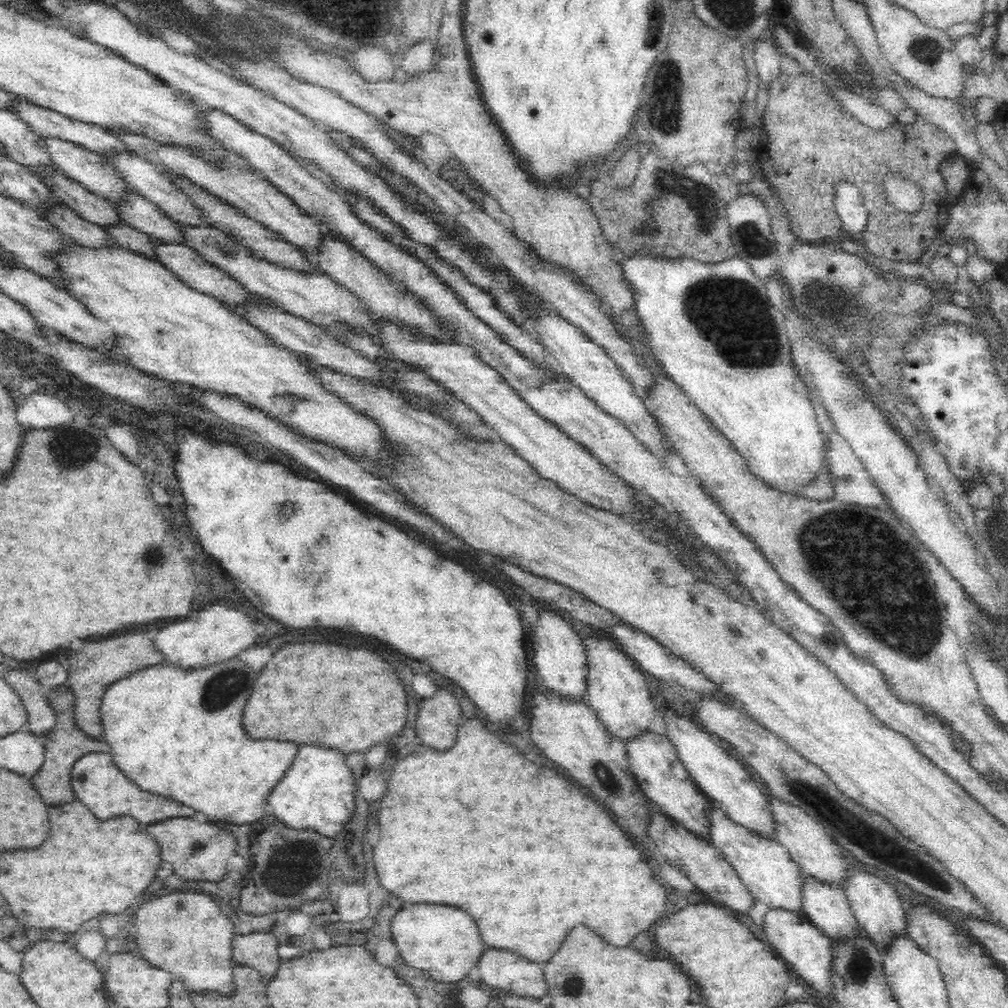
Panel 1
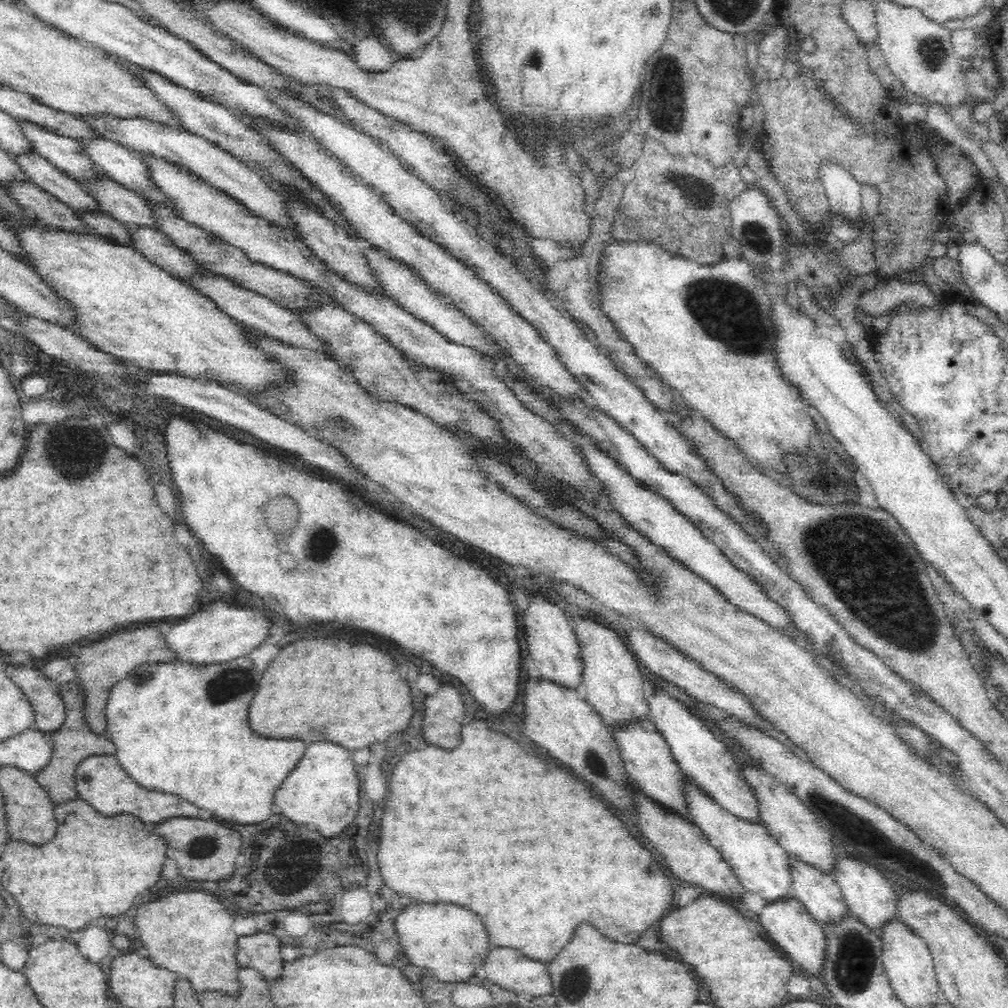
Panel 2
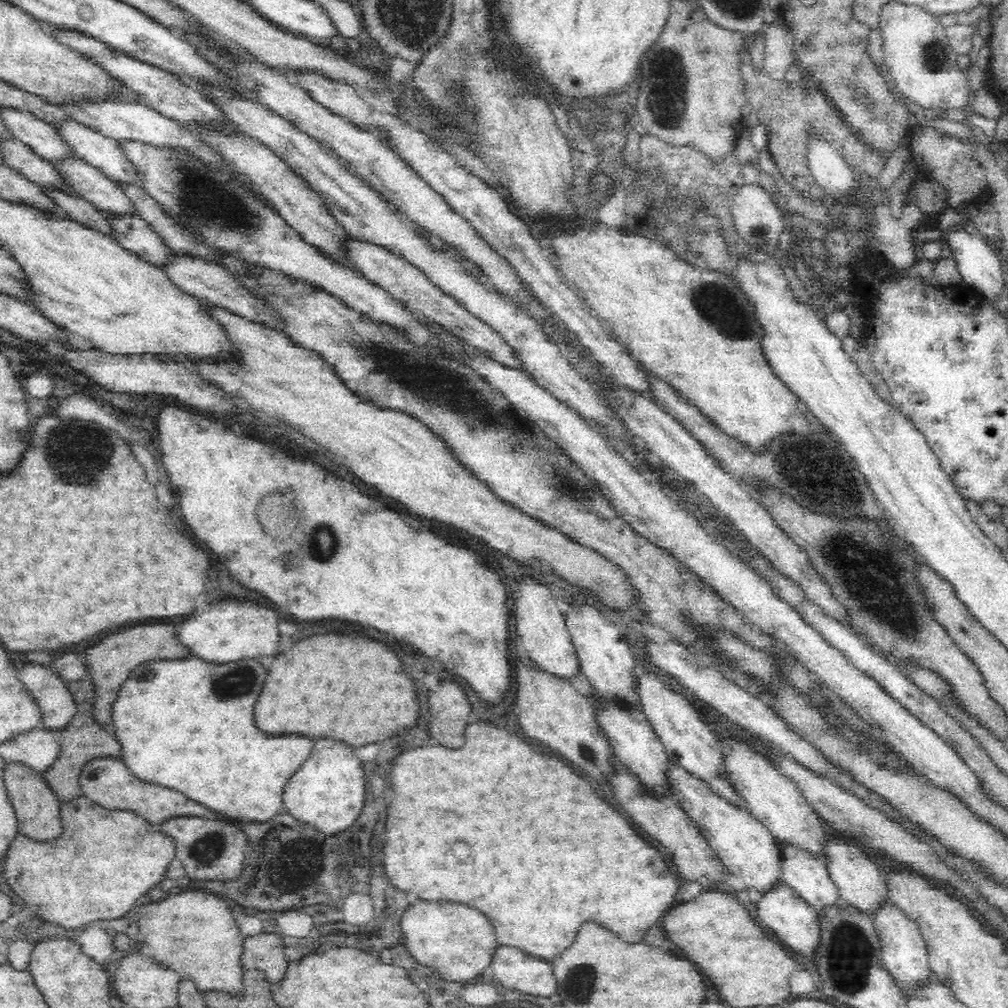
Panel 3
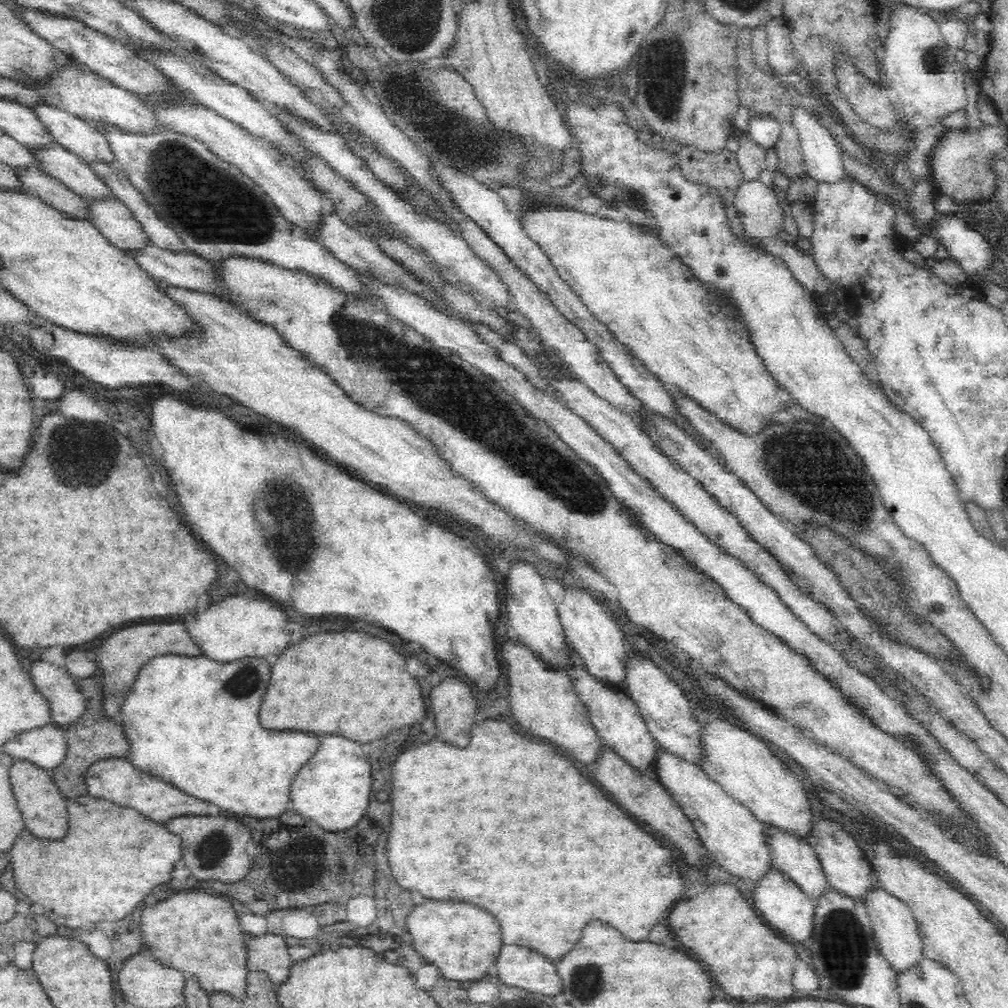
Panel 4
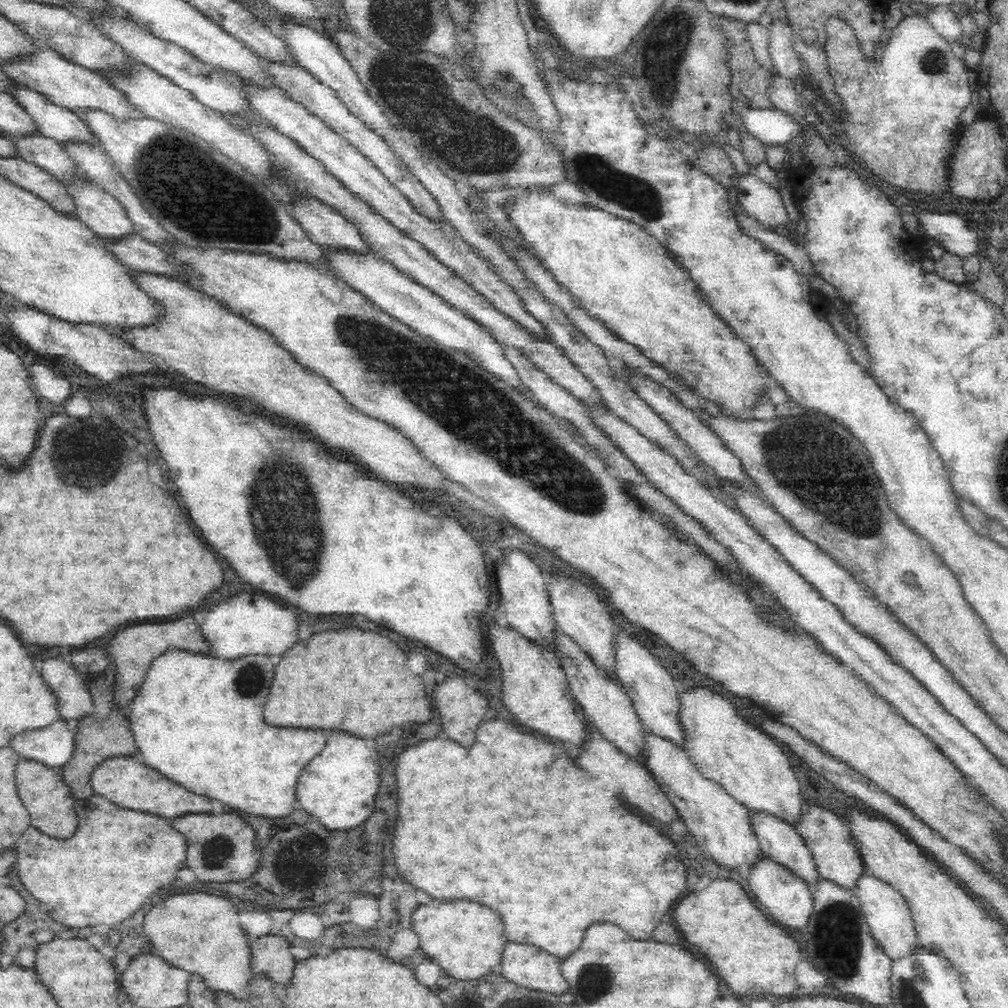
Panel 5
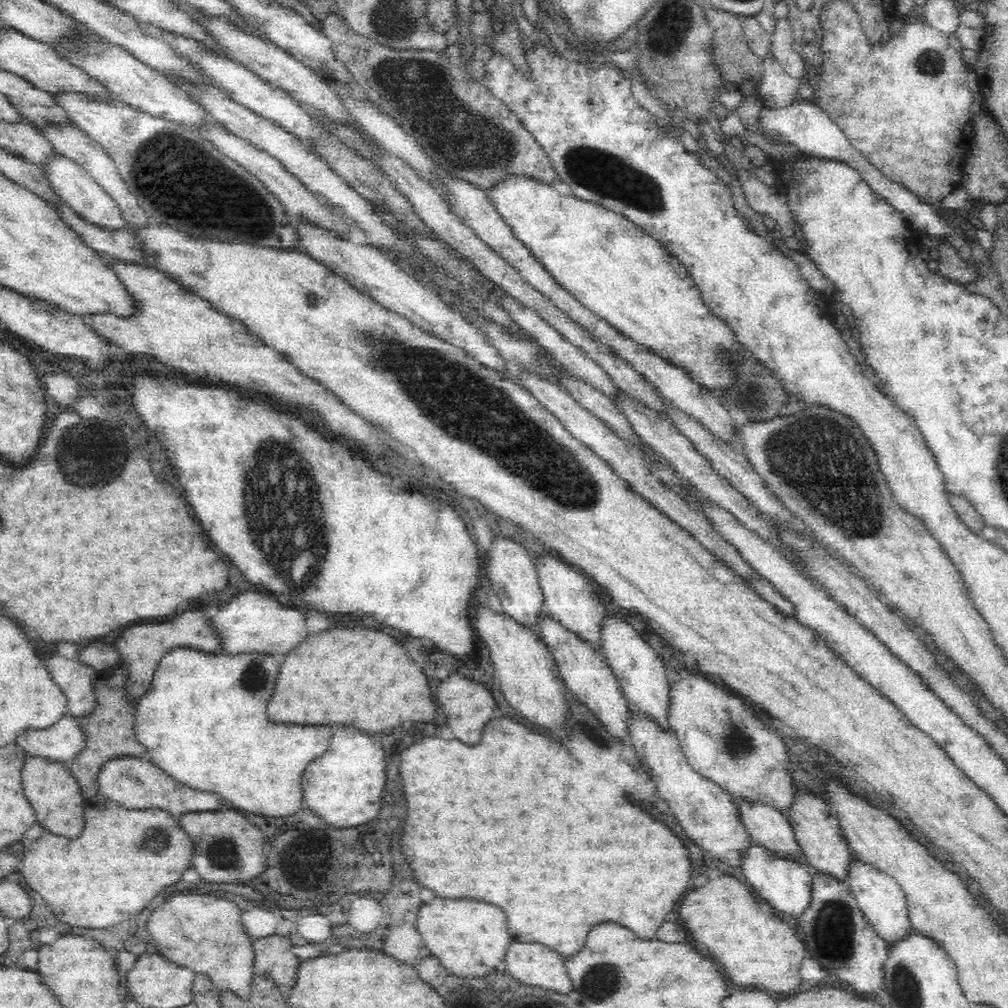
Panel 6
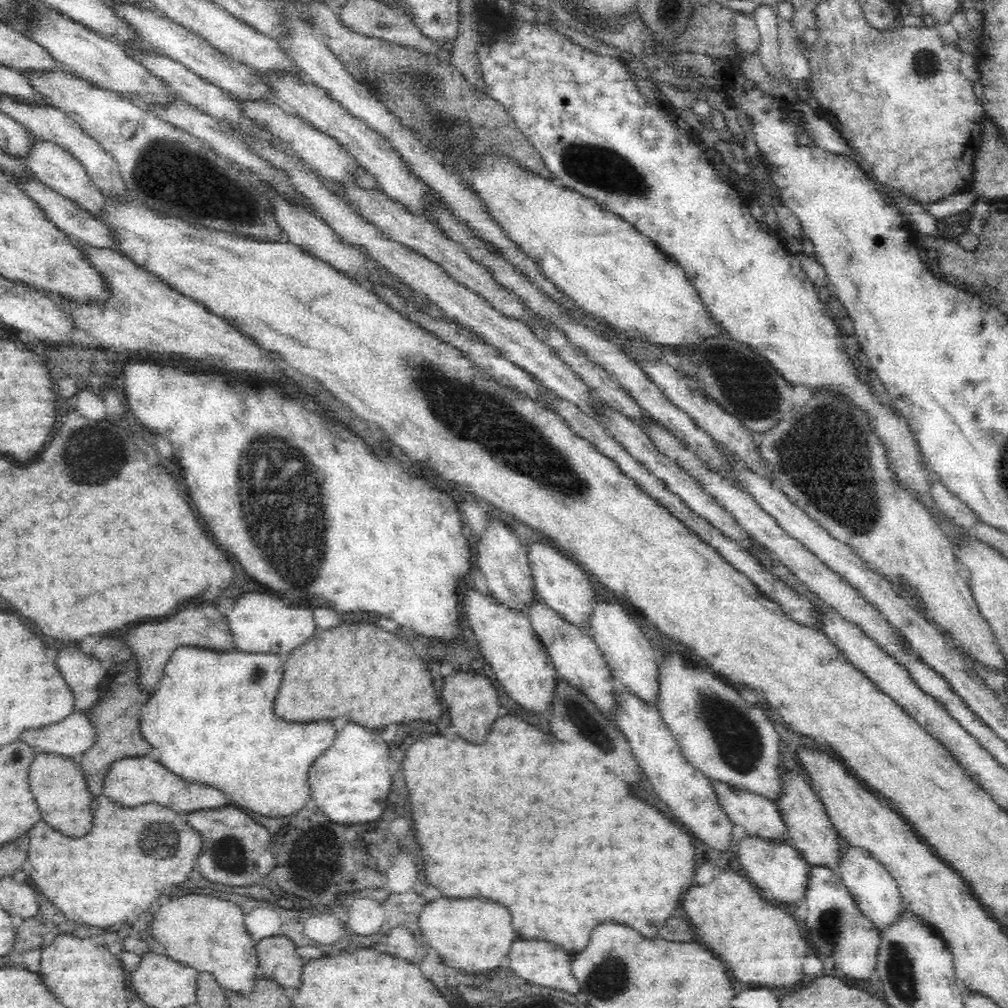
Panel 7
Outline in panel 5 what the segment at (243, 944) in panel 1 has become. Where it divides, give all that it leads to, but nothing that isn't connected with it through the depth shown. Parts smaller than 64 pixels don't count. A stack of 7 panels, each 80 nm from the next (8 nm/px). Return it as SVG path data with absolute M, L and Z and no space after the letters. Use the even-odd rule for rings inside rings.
M272 932L250 938L251 973L265 973L273 983L288 984L294 969L294 958L289 952L289 941Z

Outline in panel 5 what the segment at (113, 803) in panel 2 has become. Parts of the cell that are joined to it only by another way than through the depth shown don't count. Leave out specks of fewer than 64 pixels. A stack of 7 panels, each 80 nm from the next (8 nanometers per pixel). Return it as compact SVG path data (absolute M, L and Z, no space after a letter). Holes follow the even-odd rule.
M118 756L104 759L90 770L88 780L92 794L102 795L121 807L150 813L165 820L182 815L210 815L212 812L212 800L194 796L186 788L138 763L134 757Z

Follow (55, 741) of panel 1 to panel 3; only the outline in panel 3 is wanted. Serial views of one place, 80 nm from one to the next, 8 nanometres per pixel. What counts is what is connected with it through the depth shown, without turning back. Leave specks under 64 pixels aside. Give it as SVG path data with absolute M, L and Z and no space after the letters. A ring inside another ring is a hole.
M84 678L64 683L66 691L72 697L74 703L74 714L70 722L64 727L55 731L56 743L58 743L58 752L56 758L52 760L49 768L39 772L42 781L48 785L52 795L58 802L63 803L81 795L78 784L78 770L83 766L86 760L96 756L119 756L120 745L114 738L108 728L96 727L96 723L90 718L90 702L92 702L92 687L90 682Z

